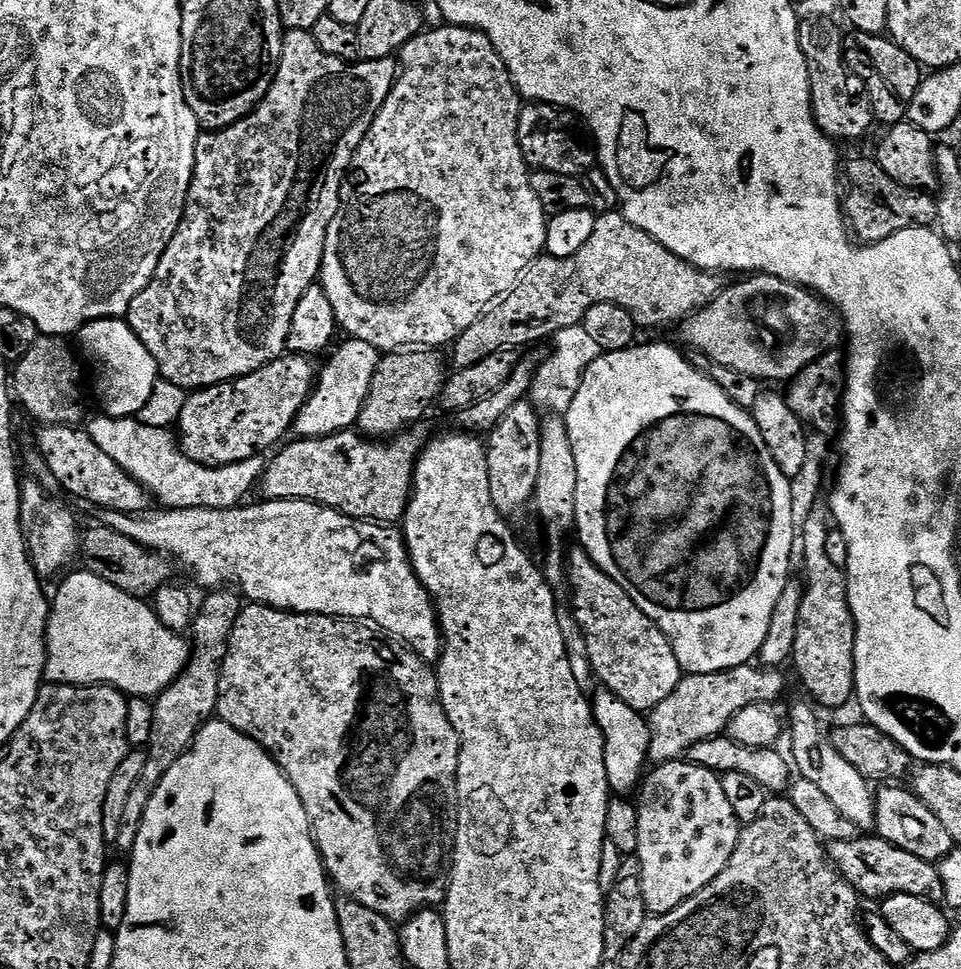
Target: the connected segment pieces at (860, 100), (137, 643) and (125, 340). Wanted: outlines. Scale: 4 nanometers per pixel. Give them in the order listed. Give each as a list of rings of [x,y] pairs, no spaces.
[[[823,16],[800,20],[800,49],[808,63],[810,94],[812,95],[812,117],[816,125],[832,140],[860,140],[874,125],[872,103],[867,94],[852,96],[848,85],[848,68],[844,65],[846,36],[840,33],[835,19]]]
[[[77,570],[64,580],[64,585],[50,600],[48,614],[48,661],[44,674],[49,684],[109,684],[125,696],[155,698],[164,692],[182,674],[188,665],[190,644],[181,633],[172,632],[158,622],[151,603],[141,597],[131,596],[118,586],[110,586],[92,572]]]
[[[127,319],[95,320],[84,325],[78,333],[79,351],[92,359],[96,371],[96,396],[100,399],[99,411],[107,417],[126,419],[139,417],[142,406],[150,398],[158,379],[158,369],[150,350],[142,346],[138,334],[129,326]]]

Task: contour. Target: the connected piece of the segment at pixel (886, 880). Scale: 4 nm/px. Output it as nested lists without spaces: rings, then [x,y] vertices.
[[[861,834],[856,839],[846,842],[831,842],[827,845],[826,851],[829,860],[836,865],[837,872],[842,874],[842,878],[846,882],[850,882],[850,886],[860,893],[861,897],[880,896],[879,898],[887,898],[898,894],[910,894],[911,896],[923,896],[931,900],[933,904],[944,904],[944,887],[939,867],[933,861],[918,858],[918,854],[910,854],[890,842],[881,840],[875,834]]]

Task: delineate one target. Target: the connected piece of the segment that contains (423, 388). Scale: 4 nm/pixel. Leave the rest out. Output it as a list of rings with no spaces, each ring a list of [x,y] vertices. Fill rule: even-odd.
[[[401,350],[381,355],[358,421],[359,431],[365,437],[391,438],[421,423],[432,404],[434,408],[450,375],[449,365],[440,355],[436,350]]]

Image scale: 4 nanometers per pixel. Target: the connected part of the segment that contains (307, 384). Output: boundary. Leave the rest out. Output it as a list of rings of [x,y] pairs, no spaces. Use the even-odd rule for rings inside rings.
[[[285,354],[262,366],[254,374],[246,374],[241,380],[231,380],[225,384],[215,384],[193,391],[186,406],[182,406],[182,414],[178,421],[178,443],[186,458],[205,464],[207,468],[221,468],[267,453],[267,448],[275,449],[281,443],[279,440],[287,432],[293,431],[296,415],[312,395],[312,389],[316,387],[318,368],[312,363],[307,356]]]

